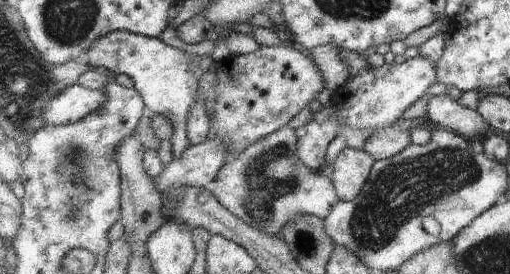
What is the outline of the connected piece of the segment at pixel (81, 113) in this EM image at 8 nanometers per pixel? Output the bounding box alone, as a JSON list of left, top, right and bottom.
[43,84,108,127]

